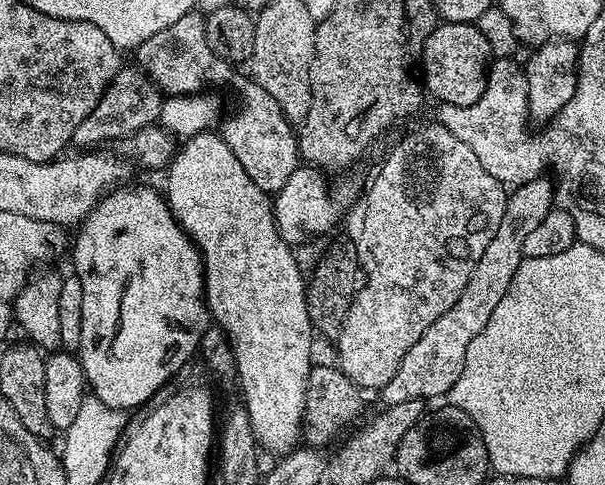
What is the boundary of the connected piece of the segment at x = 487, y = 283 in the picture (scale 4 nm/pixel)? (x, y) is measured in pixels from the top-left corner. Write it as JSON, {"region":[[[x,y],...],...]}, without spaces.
{"region":[[[541,176],[512,188],[508,192],[503,209],[503,221],[499,221],[499,229],[493,231],[491,242],[483,249],[483,257],[471,269],[471,277],[463,293],[459,293],[459,301],[411,345],[407,357],[399,361],[399,369],[395,369],[395,377],[380,388],[382,404],[399,405],[399,401],[432,401],[448,396],[449,390],[459,381],[459,373],[463,373],[463,361],[467,357],[467,345],[483,333],[483,325],[495,313],[495,305],[503,301],[503,293],[507,293],[507,285],[511,285],[511,277],[515,277],[515,269],[519,269],[523,258],[523,241],[529,236],[539,221],[547,217],[547,213],[555,207],[555,187],[550,178]]]}

